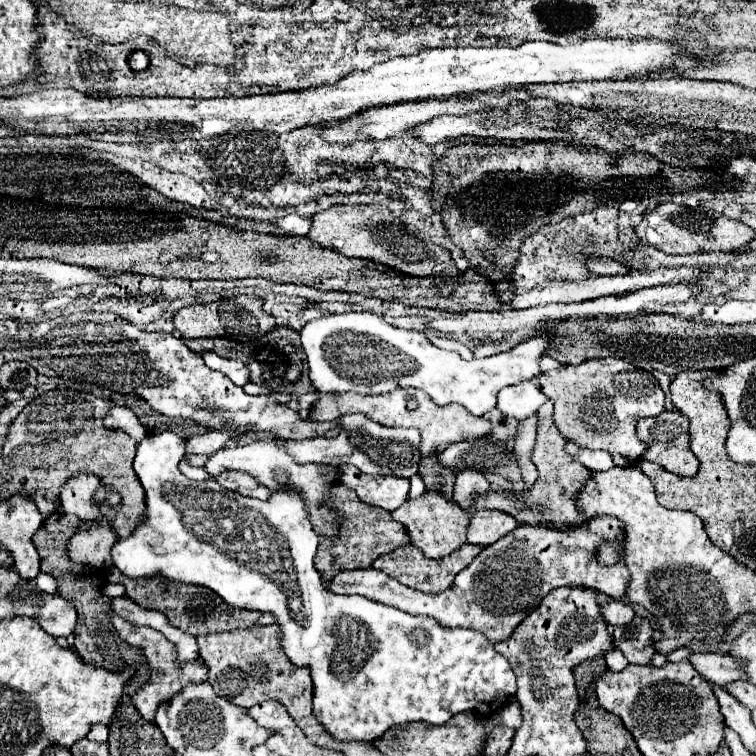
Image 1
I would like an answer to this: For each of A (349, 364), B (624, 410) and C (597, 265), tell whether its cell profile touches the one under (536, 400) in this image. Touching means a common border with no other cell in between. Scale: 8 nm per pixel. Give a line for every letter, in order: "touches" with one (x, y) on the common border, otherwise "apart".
A: touches (508, 386)
B: touches (541, 389)
C: apart

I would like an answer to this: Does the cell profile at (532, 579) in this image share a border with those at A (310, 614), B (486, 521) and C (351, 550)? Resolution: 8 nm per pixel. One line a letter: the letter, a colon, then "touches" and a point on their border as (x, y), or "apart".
A: touches (409, 612)
B: touches (502, 537)
C: touches (347, 570)

